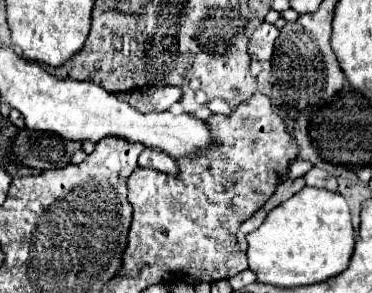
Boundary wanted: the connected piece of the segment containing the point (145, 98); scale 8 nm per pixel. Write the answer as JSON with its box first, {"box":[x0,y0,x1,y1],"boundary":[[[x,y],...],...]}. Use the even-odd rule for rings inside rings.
{"box":[129,87,181,113],"boundary":[[[151,87],[151,89],[137,89],[129,95],[131,107],[137,107],[143,113],[157,113],[169,109],[181,97],[181,89],[177,87]]]}

